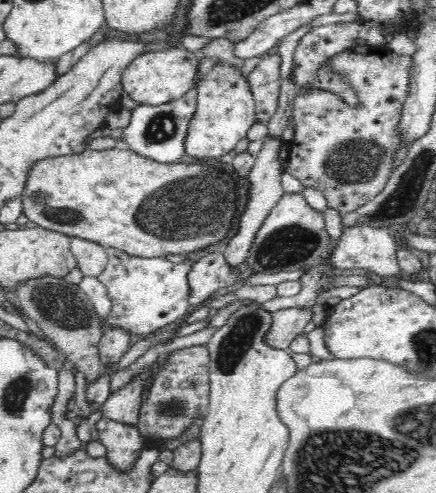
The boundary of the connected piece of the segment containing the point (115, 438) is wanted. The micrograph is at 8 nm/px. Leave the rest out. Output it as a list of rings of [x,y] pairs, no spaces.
[[[100,418],[94,422],[94,429],[100,434],[98,441],[106,448],[104,459],[108,464],[120,475],[130,472],[145,448],[136,426]]]

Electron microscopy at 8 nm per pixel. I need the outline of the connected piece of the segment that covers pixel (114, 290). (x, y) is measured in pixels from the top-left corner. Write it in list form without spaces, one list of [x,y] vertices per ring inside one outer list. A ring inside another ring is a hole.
[[[112,247],[104,251],[108,260],[97,279],[104,285],[111,302],[110,314],[103,319],[105,324],[126,327],[135,338],[141,338],[168,324],[177,324],[190,313],[186,282],[190,262],[176,264],[166,257],[141,257]]]

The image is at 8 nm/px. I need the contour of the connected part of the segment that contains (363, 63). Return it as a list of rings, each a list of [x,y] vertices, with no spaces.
[[[357,45],[336,56],[332,60],[332,67],[346,73],[348,81],[358,93],[358,106],[342,102],[331,92],[312,91],[296,95],[290,114],[294,136],[292,141],[286,142],[288,157],[283,162],[284,172],[296,177],[304,189],[318,191],[326,199],[327,208],[341,213],[354,210],[384,190],[396,168],[396,152],[404,144],[400,118],[410,90],[412,56],[394,54],[382,45]]]

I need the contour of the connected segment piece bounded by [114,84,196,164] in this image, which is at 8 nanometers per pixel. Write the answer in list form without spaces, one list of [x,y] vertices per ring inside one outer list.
[[[193,84],[180,98],[168,101],[166,104],[136,106],[132,111],[132,118],[130,118],[128,126],[116,130],[117,138],[114,141],[119,142],[120,147],[127,148],[138,156],[143,156],[157,163],[180,163],[184,157],[184,135],[195,106],[196,86]]]

